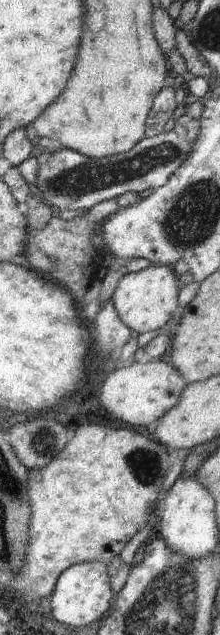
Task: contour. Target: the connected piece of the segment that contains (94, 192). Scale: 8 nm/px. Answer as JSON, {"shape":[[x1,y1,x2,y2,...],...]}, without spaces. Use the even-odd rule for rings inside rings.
{"shape":[[187,111,175,121,171,131,153,138,142,138,130,151,104,159,89,158,68,148,57,149,53,154,43,154,33,191,55,212,63,209,89,210,100,202,117,198,128,192,146,191,162,187,170,176,184,163,192,151,199,132,199,121]]}

